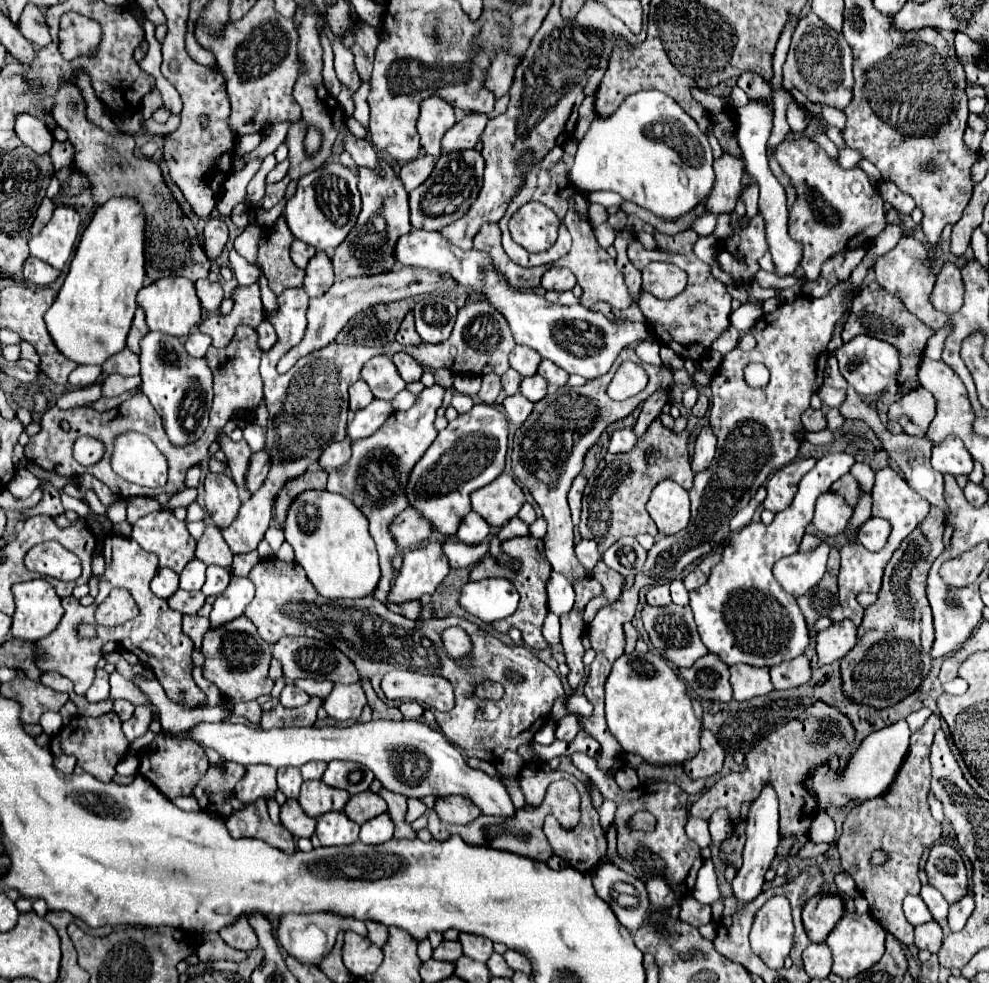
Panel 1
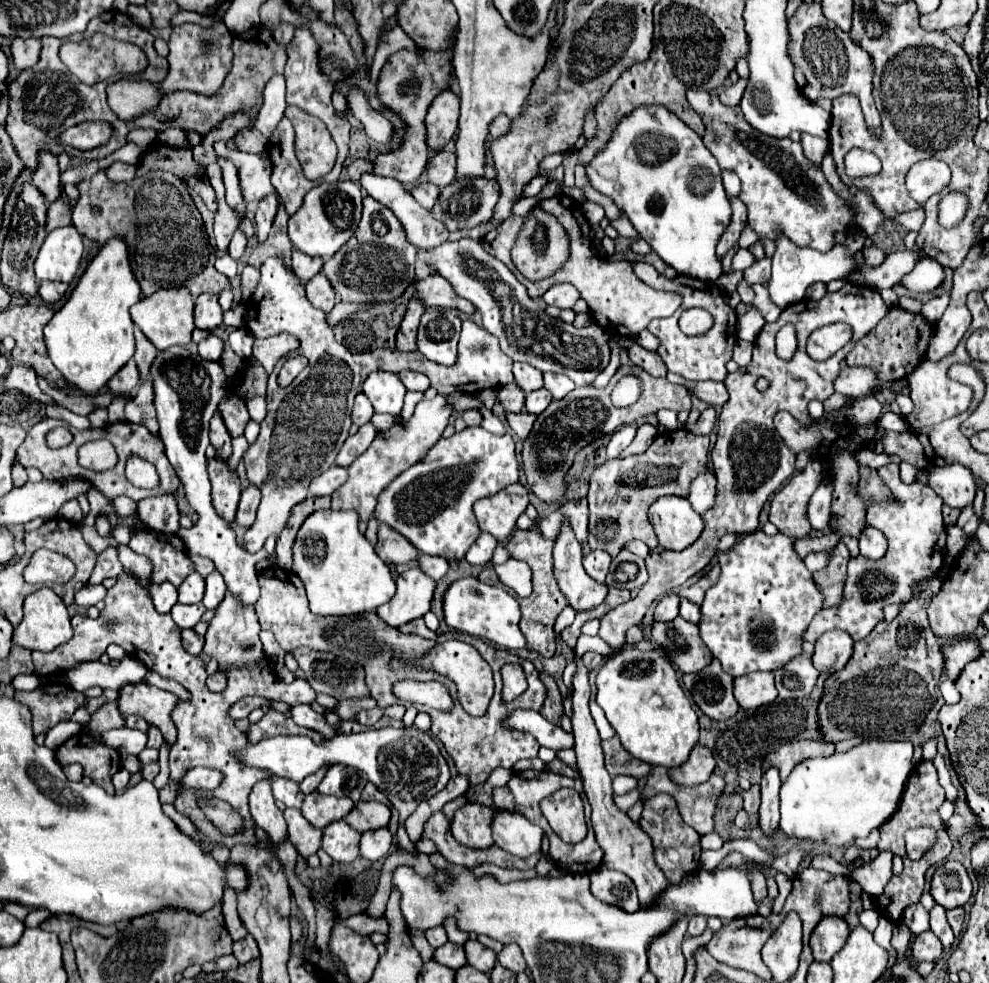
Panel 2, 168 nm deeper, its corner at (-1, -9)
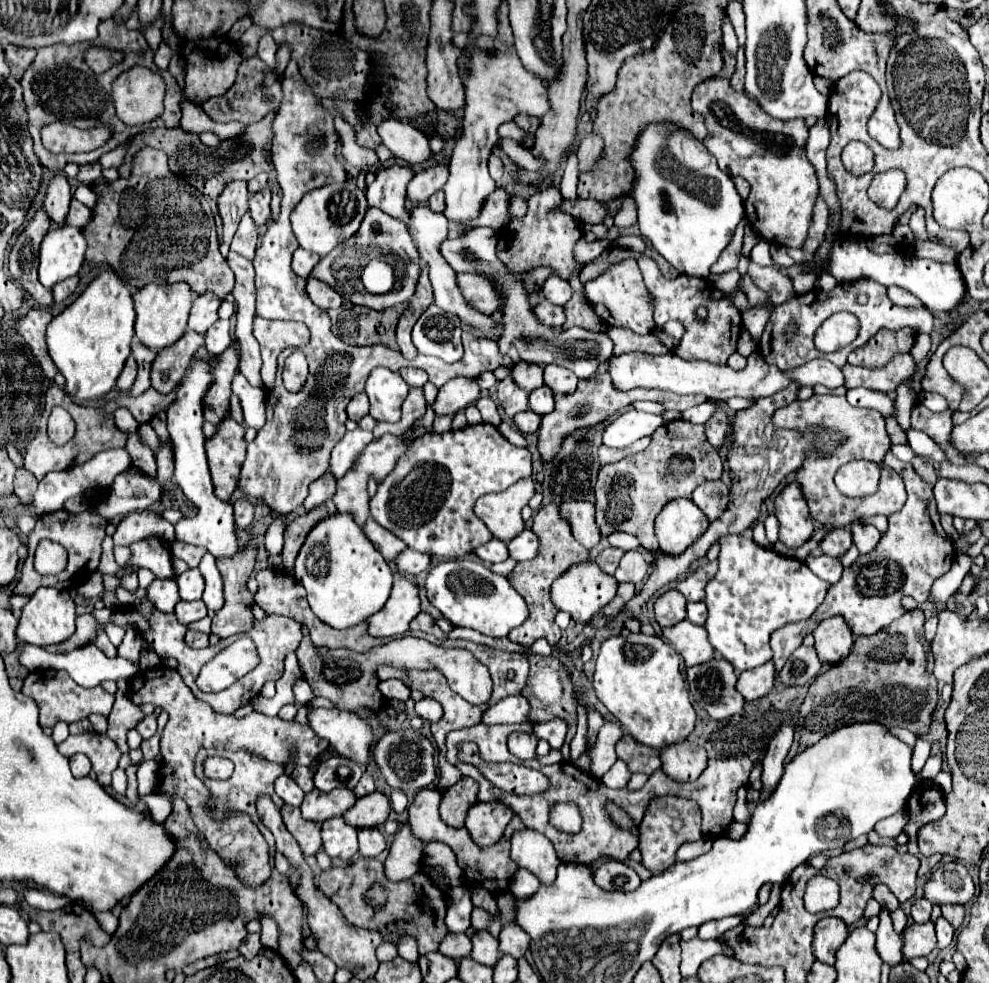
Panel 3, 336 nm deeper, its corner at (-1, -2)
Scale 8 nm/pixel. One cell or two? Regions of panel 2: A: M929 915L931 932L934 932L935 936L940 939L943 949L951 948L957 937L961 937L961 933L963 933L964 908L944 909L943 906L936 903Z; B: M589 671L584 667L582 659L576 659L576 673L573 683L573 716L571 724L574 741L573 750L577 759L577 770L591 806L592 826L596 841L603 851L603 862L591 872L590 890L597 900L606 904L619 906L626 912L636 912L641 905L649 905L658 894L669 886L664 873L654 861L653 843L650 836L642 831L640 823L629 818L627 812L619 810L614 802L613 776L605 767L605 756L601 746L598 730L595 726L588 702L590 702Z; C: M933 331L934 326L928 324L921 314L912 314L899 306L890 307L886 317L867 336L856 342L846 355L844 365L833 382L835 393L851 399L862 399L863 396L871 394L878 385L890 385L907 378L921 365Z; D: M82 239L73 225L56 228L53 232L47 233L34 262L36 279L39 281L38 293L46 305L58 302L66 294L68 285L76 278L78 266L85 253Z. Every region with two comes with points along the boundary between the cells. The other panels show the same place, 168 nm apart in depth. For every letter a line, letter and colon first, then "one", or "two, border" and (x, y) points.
A: two, border (946, 909), (945, 917), (947, 923), (956, 937)
B: two, border (601, 865), (625, 873), (636, 888), (636, 895), (641, 904)
C: two, border (844, 364), (869, 367), (884, 384)
D: two, border (39, 283), (49, 280), (61, 281), (67, 285)

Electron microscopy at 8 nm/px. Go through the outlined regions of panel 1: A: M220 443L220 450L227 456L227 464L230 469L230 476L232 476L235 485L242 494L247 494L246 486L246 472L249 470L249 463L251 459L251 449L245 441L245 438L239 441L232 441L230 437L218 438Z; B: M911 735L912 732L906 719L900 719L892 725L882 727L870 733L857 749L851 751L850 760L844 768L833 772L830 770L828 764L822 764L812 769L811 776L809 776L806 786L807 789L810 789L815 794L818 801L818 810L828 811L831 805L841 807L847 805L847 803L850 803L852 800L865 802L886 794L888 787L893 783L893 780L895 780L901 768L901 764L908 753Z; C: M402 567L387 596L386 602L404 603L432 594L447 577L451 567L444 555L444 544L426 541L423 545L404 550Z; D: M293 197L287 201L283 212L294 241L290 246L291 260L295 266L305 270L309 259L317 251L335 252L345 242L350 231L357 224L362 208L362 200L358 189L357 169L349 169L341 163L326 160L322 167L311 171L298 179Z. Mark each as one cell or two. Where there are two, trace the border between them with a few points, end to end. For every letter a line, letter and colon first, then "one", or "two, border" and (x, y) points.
A: one
B: one
C: one
D: two, border (294, 239), (303, 240), (316, 251)

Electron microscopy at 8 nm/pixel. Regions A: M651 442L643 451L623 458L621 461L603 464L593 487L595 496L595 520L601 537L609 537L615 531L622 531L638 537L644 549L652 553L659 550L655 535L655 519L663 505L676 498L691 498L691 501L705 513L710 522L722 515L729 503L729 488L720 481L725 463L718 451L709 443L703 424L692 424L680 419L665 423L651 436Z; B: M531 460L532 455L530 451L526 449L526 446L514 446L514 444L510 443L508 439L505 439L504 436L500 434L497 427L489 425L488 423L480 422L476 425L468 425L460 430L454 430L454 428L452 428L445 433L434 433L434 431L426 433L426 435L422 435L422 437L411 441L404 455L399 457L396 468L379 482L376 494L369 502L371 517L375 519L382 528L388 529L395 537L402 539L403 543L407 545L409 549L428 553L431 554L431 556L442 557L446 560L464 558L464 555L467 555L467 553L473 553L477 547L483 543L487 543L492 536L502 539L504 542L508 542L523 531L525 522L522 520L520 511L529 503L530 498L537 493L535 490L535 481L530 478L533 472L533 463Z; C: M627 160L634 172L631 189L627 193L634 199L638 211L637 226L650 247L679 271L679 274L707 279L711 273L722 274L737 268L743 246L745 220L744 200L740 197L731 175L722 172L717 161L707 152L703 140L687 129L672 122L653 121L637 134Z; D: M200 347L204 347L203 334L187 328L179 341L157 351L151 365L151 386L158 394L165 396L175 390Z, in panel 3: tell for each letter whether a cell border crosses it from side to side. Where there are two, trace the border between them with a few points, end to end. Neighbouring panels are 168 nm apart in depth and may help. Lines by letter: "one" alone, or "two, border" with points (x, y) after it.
A: two, border (719, 479), (702, 481), (693, 490), (690, 495), (691, 497)
B: two, border (529, 478), (518, 479), (504, 490), (483, 494), (473, 504), (473, 512), (493, 535)
C: two, border (744, 219), (735, 226), (730, 240), (711, 265), (711, 272)
D: one

